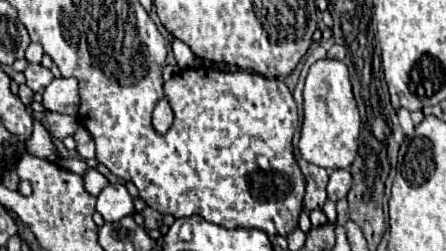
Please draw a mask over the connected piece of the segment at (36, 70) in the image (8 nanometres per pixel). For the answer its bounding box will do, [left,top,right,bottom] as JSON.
[25,65,53,93]

